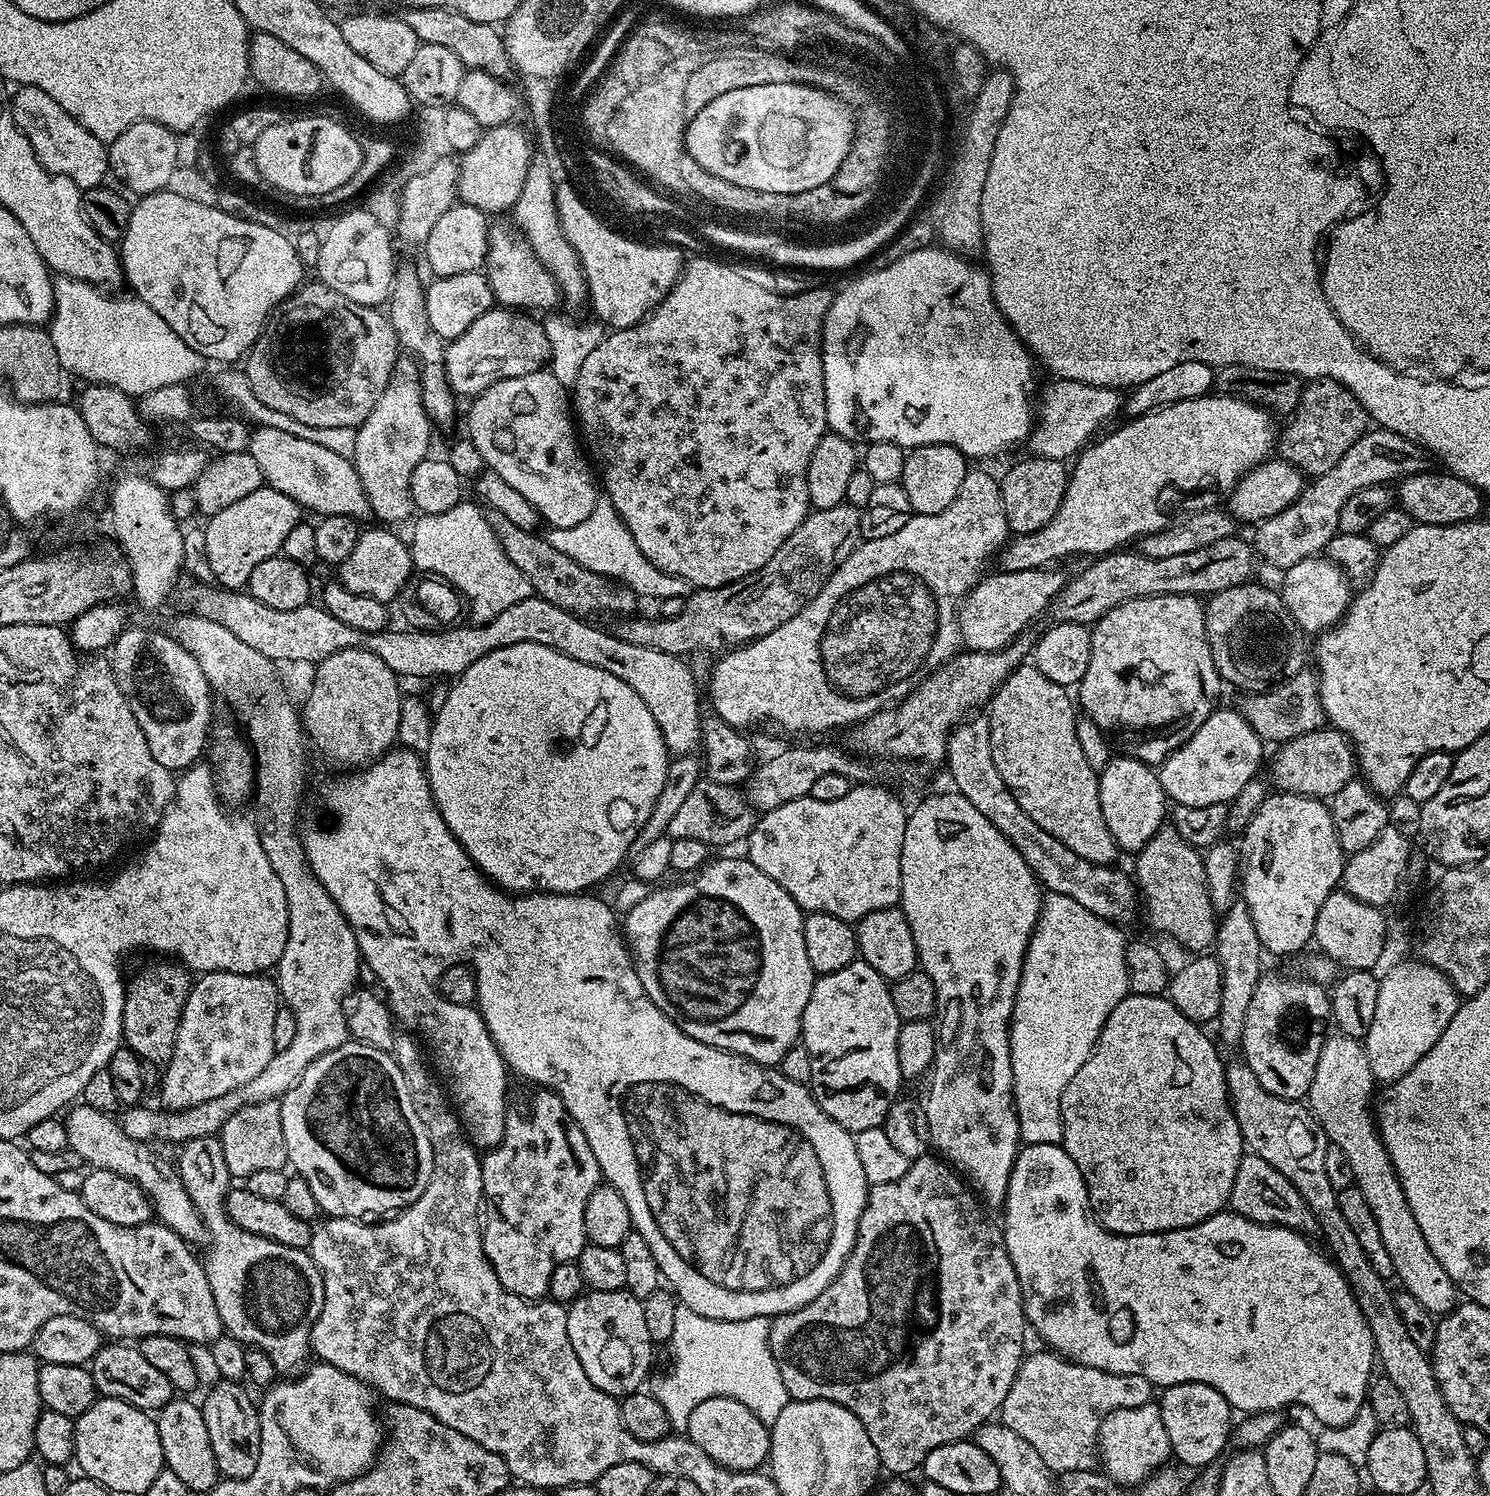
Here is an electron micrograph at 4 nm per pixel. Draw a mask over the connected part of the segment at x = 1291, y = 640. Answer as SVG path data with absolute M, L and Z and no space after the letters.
M1256 583L1239 584L1230 590L1214 592L1207 597L1204 604L1204 625L1214 666L1225 685L1233 684L1234 687L1241 688L1241 693L1244 694L1265 692L1273 684L1289 680L1306 666L1304 660L1306 633L1296 625L1294 618L1290 618L1290 610L1286 610L1279 591L1272 589L1271 592L1270 589Z

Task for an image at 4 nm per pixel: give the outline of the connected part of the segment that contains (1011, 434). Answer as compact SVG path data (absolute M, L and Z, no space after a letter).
M933 246L923 248L922 250L914 250L907 252L904 256L898 256L887 261L889 264L885 268L876 268L873 272L868 272L865 276L860 276L857 280L852 280L845 286L841 292L837 291L832 297L832 305L830 310L824 315L824 329L822 330L822 342L820 343L820 353L822 354L822 378L824 379L824 389L826 390L826 418L828 419L828 427L831 431L838 433L842 438L853 442L861 442L865 445L873 444L874 442L894 442L898 446L902 446L906 450L921 448L927 444L945 444L946 446L954 446L962 455L967 456L969 461L984 462L980 460L988 460L991 456L1000 456L1003 452L1011 450L1015 444L1023 445L1028 437L1032 435L1034 427L1034 400L1028 395L1035 393L1038 388L1036 384L1036 368L1038 369L1037 361L1034 359L1028 347L1018 338L1018 334L1013 328L1008 325L1008 319L1002 314L1002 310L998 310L996 299L992 293L992 278L988 275L987 267L980 268L976 262L969 262L959 252L950 252L943 246Z

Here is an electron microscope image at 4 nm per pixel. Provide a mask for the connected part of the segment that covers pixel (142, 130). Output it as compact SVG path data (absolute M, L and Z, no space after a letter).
M137 120L122 135L111 141L108 148L108 167L111 175L124 182L136 195L167 189L172 175L178 172L177 133L160 123Z

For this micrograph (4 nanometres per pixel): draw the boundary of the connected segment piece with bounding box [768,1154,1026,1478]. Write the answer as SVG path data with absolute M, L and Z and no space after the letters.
M939 1155L919 1156L909 1163L906 1174L902 1174L898 1182L869 1187L868 1201L858 1222L856 1241L834 1282L830 1282L830 1286L826 1286L826 1290L822 1290L822 1294L818 1294L818 1298L814 1298L806 1306L771 1317L768 1325L768 1345L778 1362L782 1382L786 1382L789 1397L792 1400L833 1400L838 1406L850 1410L869 1432L871 1442L877 1447L880 1467L885 1473L892 1472L888 1474L907 1477L907 1472L912 1472L915 1468L917 1471L923 1465L930 1450L955 1440L969 1439L977 1428L989 1423L999 1413L1006 1394L1010 1394L1010 1386L1014 1386L1020 1361L1026 1355L1024 1299L1014 1262L1010 1262L1010 1254L1006 1250L1001 1225L997 1221L995 1224L987 1214L989 1215L985 1205L973 1195L969 1185Z

